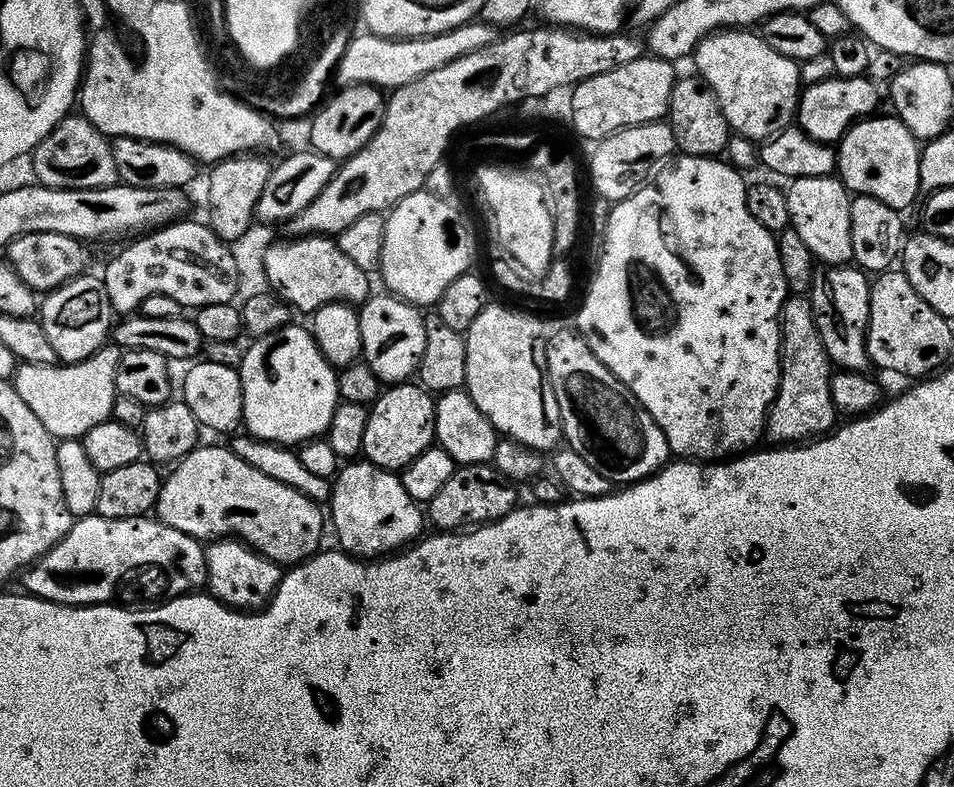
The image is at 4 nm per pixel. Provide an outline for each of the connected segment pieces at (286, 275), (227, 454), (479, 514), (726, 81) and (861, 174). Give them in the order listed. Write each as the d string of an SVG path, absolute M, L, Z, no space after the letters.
M313 234L310 236L298 236L287 241L289 244L272 244L264 252L264 276L268 279L267 287L271 291L279 294L289 306L293 309L296 308L300 312L305 312L305 314L311 314L316 312L322 306L326 306L330 302L339 302L342 304L350 304L353 306L363 305L364 301L368 299L370 295L370 289L368 289L368 280L370 280L369 273L362 270L362 266L354 266L354 262L350 262L350 258L346 258L346 254L342 254L342 250L336 245L335 239L330 236L323 234Z
M208 442L195 447L175 461L172 473L163 477L160 493L154 509L155 519L166 526L174 526L174 530L182 530L182 534L190 534L201 542L211 542L217 538L236 538L243 540L250 548L255 548L274 563L291 566L316 555L321 547L320 535L326 532L326 516L320 513L321 505L317 501L306 498L294 486L286 486L282 482L274 482L274 478L266 478L262 470L254 470L250 462L242 462L231 447L215 448L215 443Z
M491 463L459 465L438 494L428 501L426 514L429 523L439 531L459 531L501 520L517 505L515 488Z
M721 30L696 45L695 71L722 106L729 129L753 142L763 142L797 119L802 91L801 65L778 54L752 30Z
M873 114L857 120L844 131L843 136L838 141L838 155L836 157L836 167L839 179L844 181L844 187L849 193L862 196L873 196L878 198L878 202L886 202L886 206L897 210L905 210L921 195L922 189L918 182L918 162L920 161L921 145L914 135L903 123L899 116L889 114L880 116Z

